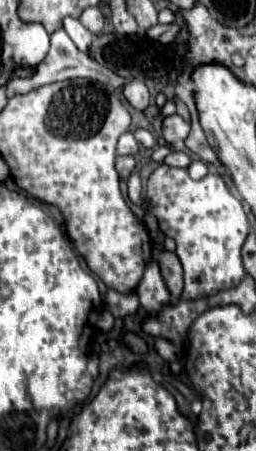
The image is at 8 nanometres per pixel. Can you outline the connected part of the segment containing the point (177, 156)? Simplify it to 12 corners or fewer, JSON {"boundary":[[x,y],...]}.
{"boundary":[[171,152],[165,158],[167,166],[187,168],[191,158],[185,152]]}

